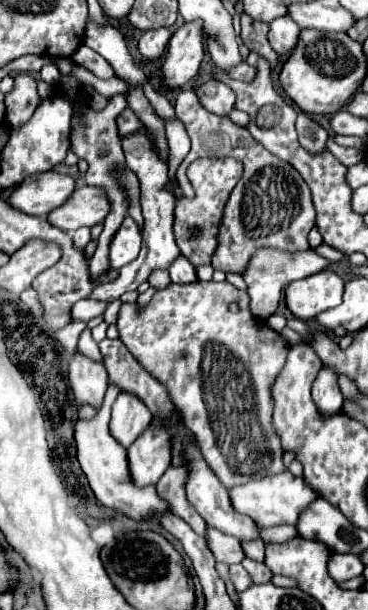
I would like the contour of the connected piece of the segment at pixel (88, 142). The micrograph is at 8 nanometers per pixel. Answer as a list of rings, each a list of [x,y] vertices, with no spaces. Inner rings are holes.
[[[113,95],[107,99],[107,107],[105,109],[93,109],[89,105],[83,105],[71,119],[71,151],[79,157],[79,159],[85,159],[89,163],[89,169],[85,173],[85,181],[87,185],[99,185],[99,187],[105,187],[107,189],[107,197],[111,201],[111,213],[107,215],[105,223],[103,223],[103,233],[99,237],[99,243],[97,243],[97,251],[95,255],[91,257],[89,261],[89,271],[91,271],[91,277],[97,277],[101,275],[103,271],[109,269],[109,263],[107,263],[107,255],[109,255],[109,241],[111,237],[115,235],[115,231],[119,229],[121,221],[125,219],[127,215],[127,201],[115,181],[117,173],[123,169],[125,165],[125,159],[123,159],[123,151],[121,151],[121,139],[119,139],[119,133],[117,133],[117,125],[115,125],[115,119],[117,115],[127,107],[125,103],[125,97],[123,95]]]

